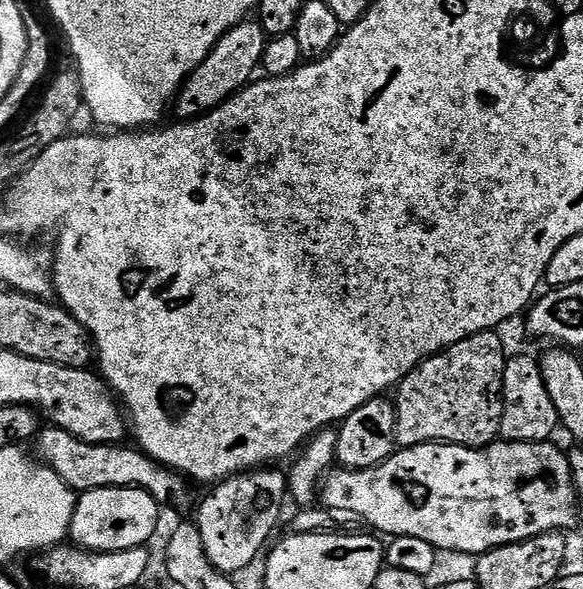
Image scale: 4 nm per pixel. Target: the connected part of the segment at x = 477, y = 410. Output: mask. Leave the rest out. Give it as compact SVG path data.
M496 330L478 332L439 354L424 359L398 383L395 391L396 441L401 447L420 446L424 442L442 442L453 446L488 446L500 433L500 413L504 407L504 342Z

